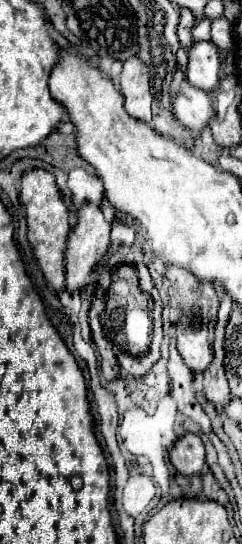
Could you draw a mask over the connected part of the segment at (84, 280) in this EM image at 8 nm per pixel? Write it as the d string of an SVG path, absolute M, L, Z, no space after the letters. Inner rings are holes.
M84 204L78 210L78 224L72 228L68 238L68 250L66 250L66 290L70 294L78 294L88 284L88 276L94 272L94 266L104 258L104 254L110 248L110 224L104 220L100 208L96 204Z

